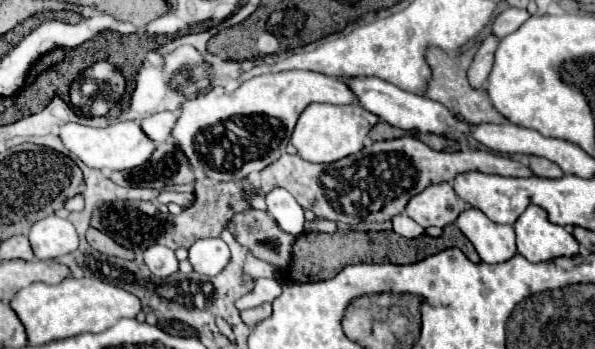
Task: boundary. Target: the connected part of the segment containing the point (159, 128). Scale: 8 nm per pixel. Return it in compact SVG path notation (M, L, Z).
M163 112L163 114L153 114L153 116L145 118L145 120L141 120L141 128L143 128L143 132L145 132L153 142L157 142L159 136L169 134L173 122L175 122L175 114Z

